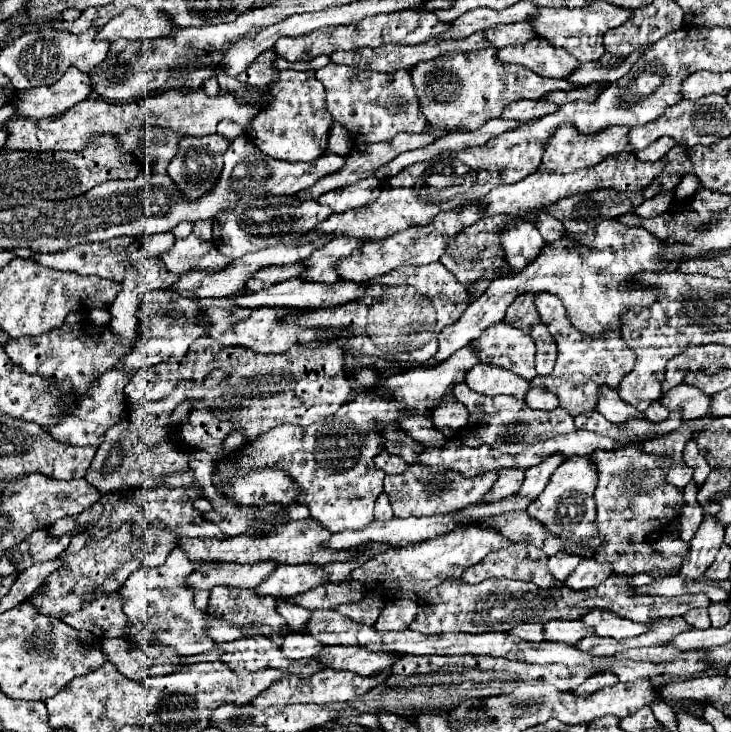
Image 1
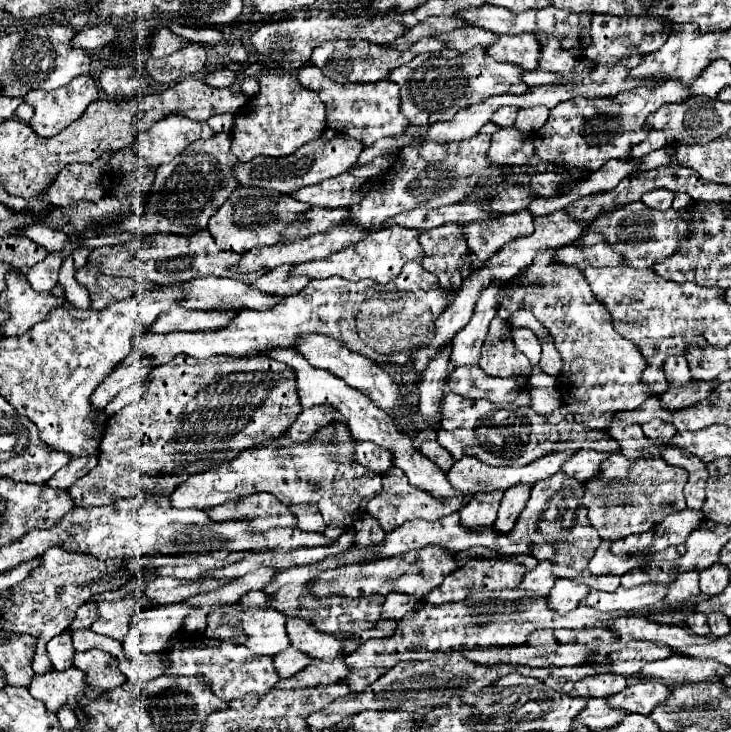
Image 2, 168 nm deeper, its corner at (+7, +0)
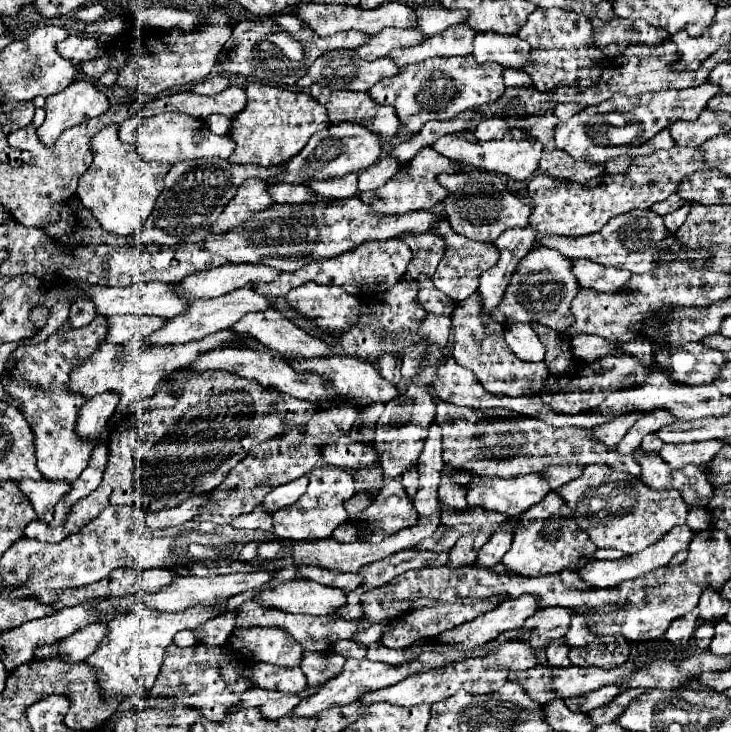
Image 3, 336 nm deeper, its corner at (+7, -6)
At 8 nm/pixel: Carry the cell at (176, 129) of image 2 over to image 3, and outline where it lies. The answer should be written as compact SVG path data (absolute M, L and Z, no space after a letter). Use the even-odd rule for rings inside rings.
M160 113L152 117L134 115L120 123L118 137L136 147L144 161L160 161L160 163L178 163L178 161L190 161L190 159L202 159L202 157L220 157L228 159L234 153L236 143L228 135L216 135L208 129L206 121L188 117L186 113Z

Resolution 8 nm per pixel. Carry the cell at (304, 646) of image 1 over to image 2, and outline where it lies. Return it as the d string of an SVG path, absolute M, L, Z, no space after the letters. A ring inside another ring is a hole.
M288 647L286 651L280 651L280 655L274 657L274 667L282 679L296 675L296 671L302 671L308 663L310 663L308 655L296 651L296 647Z

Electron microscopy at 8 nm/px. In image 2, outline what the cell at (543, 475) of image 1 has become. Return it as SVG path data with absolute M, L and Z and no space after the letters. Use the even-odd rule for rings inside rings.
M520 483L520 485L516 485L504 493L504 499L502 499L500 509L498 509L498 519L494 523L496 531L500 531L500 533L512 531L520 511L526 507L526 503L530 499L530 491L532 491L532 487Z

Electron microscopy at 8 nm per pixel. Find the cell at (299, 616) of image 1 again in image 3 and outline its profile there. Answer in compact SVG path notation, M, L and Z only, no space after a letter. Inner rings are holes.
M304 653L304 661L302 661L302 671L308 679L308 685L316 687L322 685L330 679L334 679L336 675L340 675L342 667L344 667L344 657L340 657L338 653Z

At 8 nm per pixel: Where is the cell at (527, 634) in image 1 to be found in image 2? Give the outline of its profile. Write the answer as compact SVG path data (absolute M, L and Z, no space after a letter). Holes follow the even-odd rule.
M532 631L528 635L528 645L534 645L534 647L542 647L542 645L554 645L556 639L554 639L554 631Z

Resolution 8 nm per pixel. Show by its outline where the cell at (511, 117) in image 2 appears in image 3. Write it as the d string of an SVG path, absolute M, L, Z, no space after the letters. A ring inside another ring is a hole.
M488 117L480 121L480 125L476 125L472 135L476 141L492 141L504 137L506 131L508 131L508 123L502 117Z

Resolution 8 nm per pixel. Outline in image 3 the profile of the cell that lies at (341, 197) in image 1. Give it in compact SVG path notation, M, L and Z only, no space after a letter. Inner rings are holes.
M290 183L268 185L268 193L276 203L304 203L308 201L308 197L316 197L316 193L308 189L308 185L290 185Z

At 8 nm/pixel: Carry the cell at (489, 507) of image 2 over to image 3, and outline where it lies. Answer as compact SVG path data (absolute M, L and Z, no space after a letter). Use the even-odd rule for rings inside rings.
M472 533L472 535L462 535L456 545L450 549L450 559L448 559L448 567L456 569L456 567L466 567L472 565L476 561L476 555L480 551L480 547L488 541L488 533Z

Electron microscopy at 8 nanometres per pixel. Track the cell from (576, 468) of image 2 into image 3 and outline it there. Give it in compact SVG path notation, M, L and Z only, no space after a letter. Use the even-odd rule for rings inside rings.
M554 465L554 467L546 467L542 471L542 477L548 479L548 485L552 489L558 489L560 485L580 477L580 473L582 473L582 469L572 469L572 465L566 465L566 467L564 465Z

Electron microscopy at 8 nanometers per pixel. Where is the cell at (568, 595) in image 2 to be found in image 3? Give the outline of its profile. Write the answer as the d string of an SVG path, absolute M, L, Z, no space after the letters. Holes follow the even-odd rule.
M544 609L544 611L536 611L532 617L528 617L528 621L524 621L524 629L530 629L534 637L526 637L524 641L532 647L532 649L546 649L550 645L550 641L554 639L562 639L568 631L570 625L570 613L568 609Z

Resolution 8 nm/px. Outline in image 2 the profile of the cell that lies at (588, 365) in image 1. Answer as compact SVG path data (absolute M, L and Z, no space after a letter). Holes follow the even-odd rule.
M548 251L536 255L532 267L524 271L524 279L528 279L528 287L512 291L500 305L498 315L506 319L512 311L524 307L550 331L554 347L564 361L558 375L564 405L578 407L570 409L574 421L582 427L606 429L614 413L640 407L648 399L648 391L640 387L640 371L644 371L646 361L632 341L614 331L608 309L596 299L584 275L574 267L556 267L552 251Z

